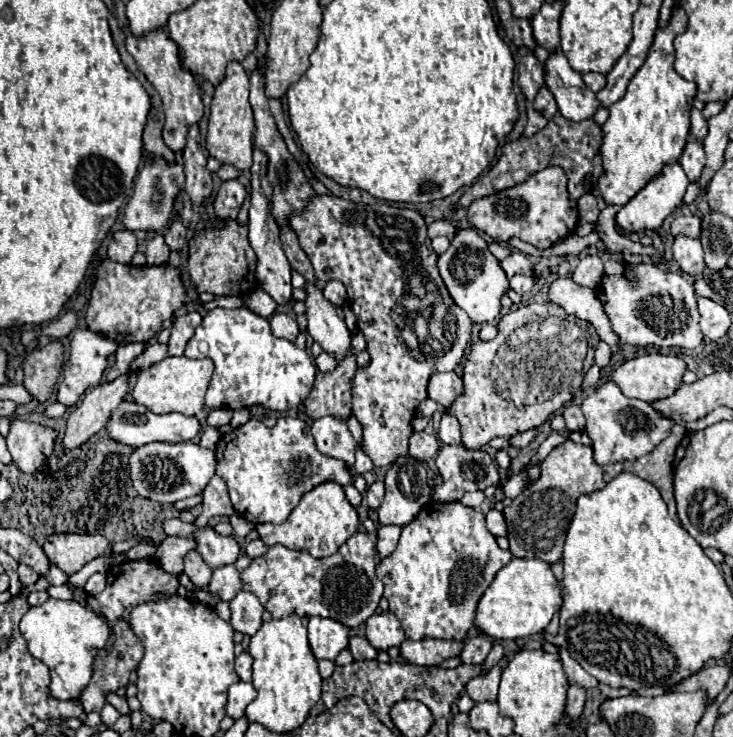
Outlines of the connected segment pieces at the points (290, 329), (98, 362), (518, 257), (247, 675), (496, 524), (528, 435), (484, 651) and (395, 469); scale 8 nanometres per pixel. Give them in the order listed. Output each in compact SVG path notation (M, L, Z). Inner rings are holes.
M274 313L270 317L270 325L272 325L272 333L276 337L282 337L282 339L288 339L288 341L294 341L298 337L298 323L294 317L288 317L284 313Z
M76 329L70 343L70 363L58 385L58 403L74 407L88 387L100 383L106 369L106 357L116 351L116 343L90 329Z
M510 253L502 263L500 267L506 271L508 279L512 279L512 275L516 273L524 273L524 275L530 275L532 273L532 263L528 261L528 257L524 253Z
M244 651L236 657L236 673L242 681L246 681L246 683L252 681L252 655L250 653Z
M490 509L486 513L486 527L492 535L496 537L506 537L506 521L504 521L504 515L496 509Z
M530 429L530 431L526 431L526 433L520 433L520 435L516 435L516 437L512 437L510 439L510 445L516 445L516 447L526 447L532 439L536 439L536 435L540 433L540 429Z
M478 633L476 637L466 641L460 659L462 659L462 663L476 663L476 665L480 665L480 663L484 663L486 655L490 653L490 649L492 649L492 641L484 633Z
M400 455L388 469L386 473L386 497L378 509L378 517L382 525L408 525L418 511L430 501L430 487L428 487L428 477L426 477L426 467L412 459L410 455Z

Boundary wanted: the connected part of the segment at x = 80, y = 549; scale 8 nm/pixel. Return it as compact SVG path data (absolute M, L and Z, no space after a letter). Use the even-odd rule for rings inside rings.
M70 533L70 535L50 535L46 537L44 551L50 563L58 565L66 575L80 571L88 561L110 555L110 543L102 535Z

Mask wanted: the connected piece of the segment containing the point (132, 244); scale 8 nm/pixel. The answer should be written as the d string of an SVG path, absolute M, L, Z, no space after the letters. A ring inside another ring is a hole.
M122 229L114 233L114 239L108 245L108 257L118 263L130 263L132 255L136 253L136 237L132 231Z

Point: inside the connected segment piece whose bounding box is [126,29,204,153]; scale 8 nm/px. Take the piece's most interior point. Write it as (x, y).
(157, 57)

